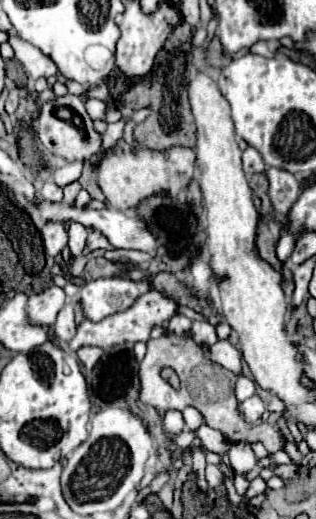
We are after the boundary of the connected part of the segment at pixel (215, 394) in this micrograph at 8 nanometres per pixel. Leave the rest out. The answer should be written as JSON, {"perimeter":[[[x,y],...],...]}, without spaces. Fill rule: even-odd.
{"perimeter":[[[166,332],[160,338],[148,340],[146,346],[148,346],[148,350],[146,350],[146,356],[140,362],[140,370],[138,370],[138,376],[140,376],[140,402],[142,404],[154,406],[154,408],[164,410],[164,412],[166,410],[184,410],[186,406],[194,406],[204,416],[204,422],[210,428],[222,432],[224,438],[230,444],[236,444],[236,442],[250,442],[250,444],[252,442],[262,442],[270,454],[274,454],[274,452],[278,452],[282,448],[280,434],[272,424],[262,422],[262,424],[252,426],[252,424],[248,424],[244,420],[244,416],[238,410],[240,402],[234,396],[236,376],[230,370],[226,370],[224,366],[216,364],[216,362],[212,366],[206,352],[188,334]],[[164,366],[170,366],[170,368],[176,370],[176,374],[180,378],[180,388],[178,390],[172,388],[160,376]],[[190,388],[194,388],[194,390],[190,390]],[[196,388],[204,388],[206,392],[196,392]]]}

